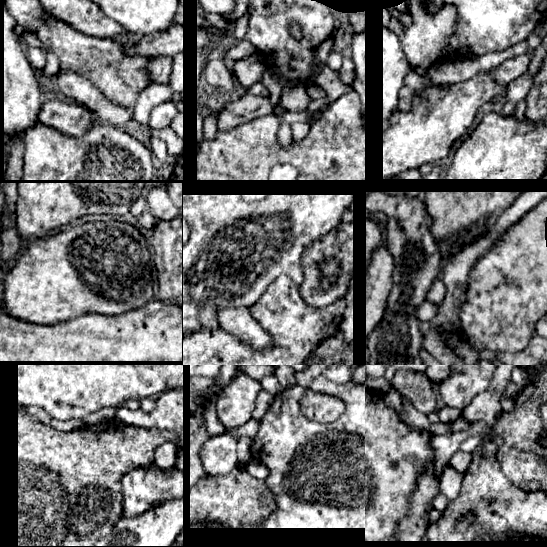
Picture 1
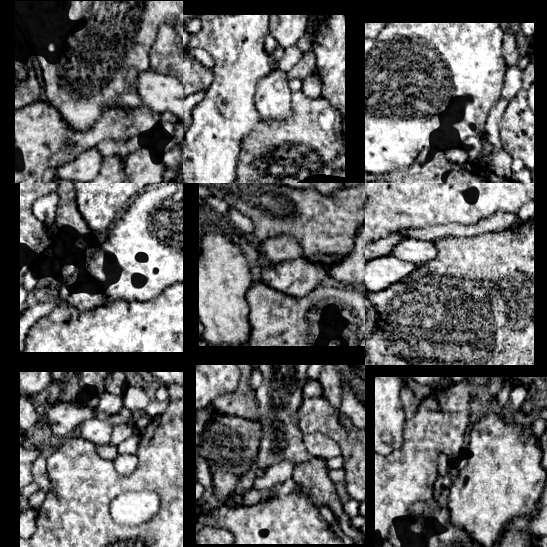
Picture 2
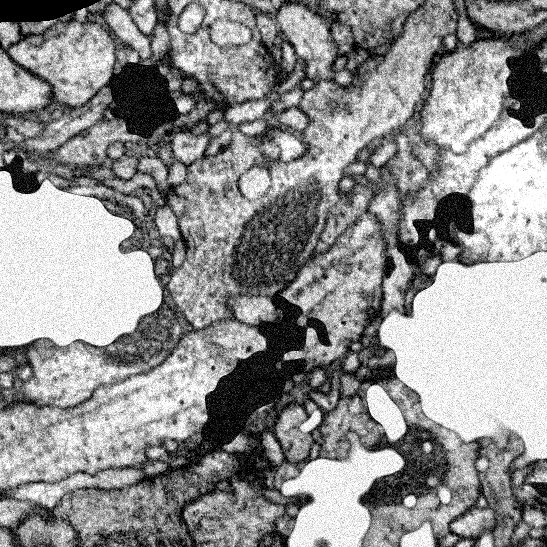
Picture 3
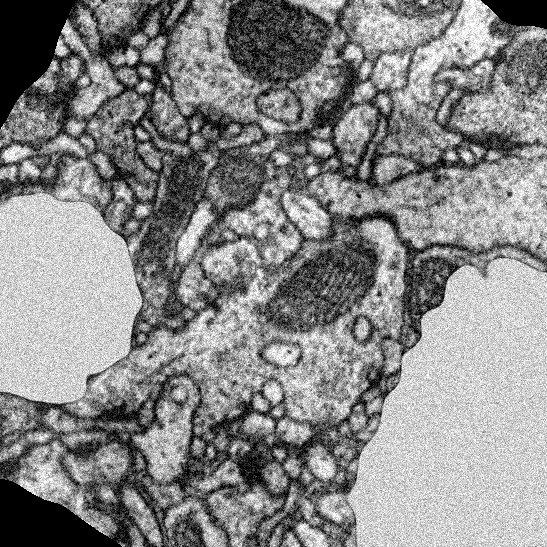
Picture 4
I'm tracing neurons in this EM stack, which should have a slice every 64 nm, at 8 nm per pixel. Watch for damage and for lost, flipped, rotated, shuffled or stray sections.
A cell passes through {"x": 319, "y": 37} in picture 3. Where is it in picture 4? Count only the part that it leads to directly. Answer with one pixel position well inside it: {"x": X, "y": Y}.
{"x": 165, "y": 443}

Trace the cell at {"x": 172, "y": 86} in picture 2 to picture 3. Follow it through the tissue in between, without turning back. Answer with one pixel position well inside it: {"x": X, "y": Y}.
{"x": 252, "y": 311}

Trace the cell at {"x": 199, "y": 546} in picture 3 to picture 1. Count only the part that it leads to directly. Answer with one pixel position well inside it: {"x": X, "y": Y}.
{"x": 143, "y": 488}

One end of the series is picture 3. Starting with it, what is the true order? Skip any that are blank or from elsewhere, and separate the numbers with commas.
3, 1, 4, 2

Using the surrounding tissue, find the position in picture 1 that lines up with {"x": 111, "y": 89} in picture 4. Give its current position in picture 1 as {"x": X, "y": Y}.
{"x": 482, "y": 405}

